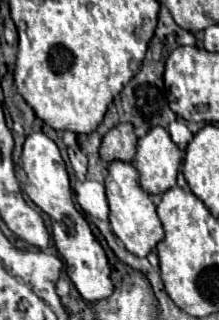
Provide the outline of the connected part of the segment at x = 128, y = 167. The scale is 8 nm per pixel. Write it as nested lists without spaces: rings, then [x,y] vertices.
[[[116,159],[108,165],[106,197],[108,197],[108,205],[110,205],[112,231],[124,243],[124,247],[138,257],[146,257],[150,251],[154,251],[156,245],[164,239],[164,229],[156,215],[156,205],[152,203],[150,195],[138,183],[138,171],[132,163]]]

